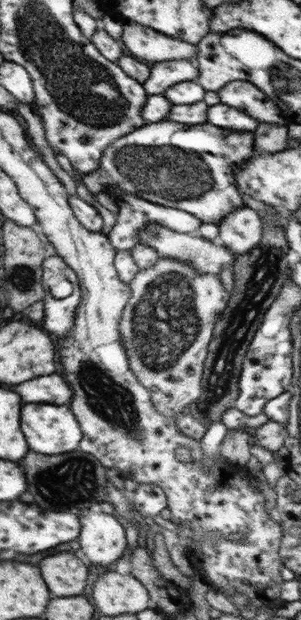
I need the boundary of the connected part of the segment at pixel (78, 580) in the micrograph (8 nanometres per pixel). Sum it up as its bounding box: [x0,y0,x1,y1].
[39,554,87,596]

